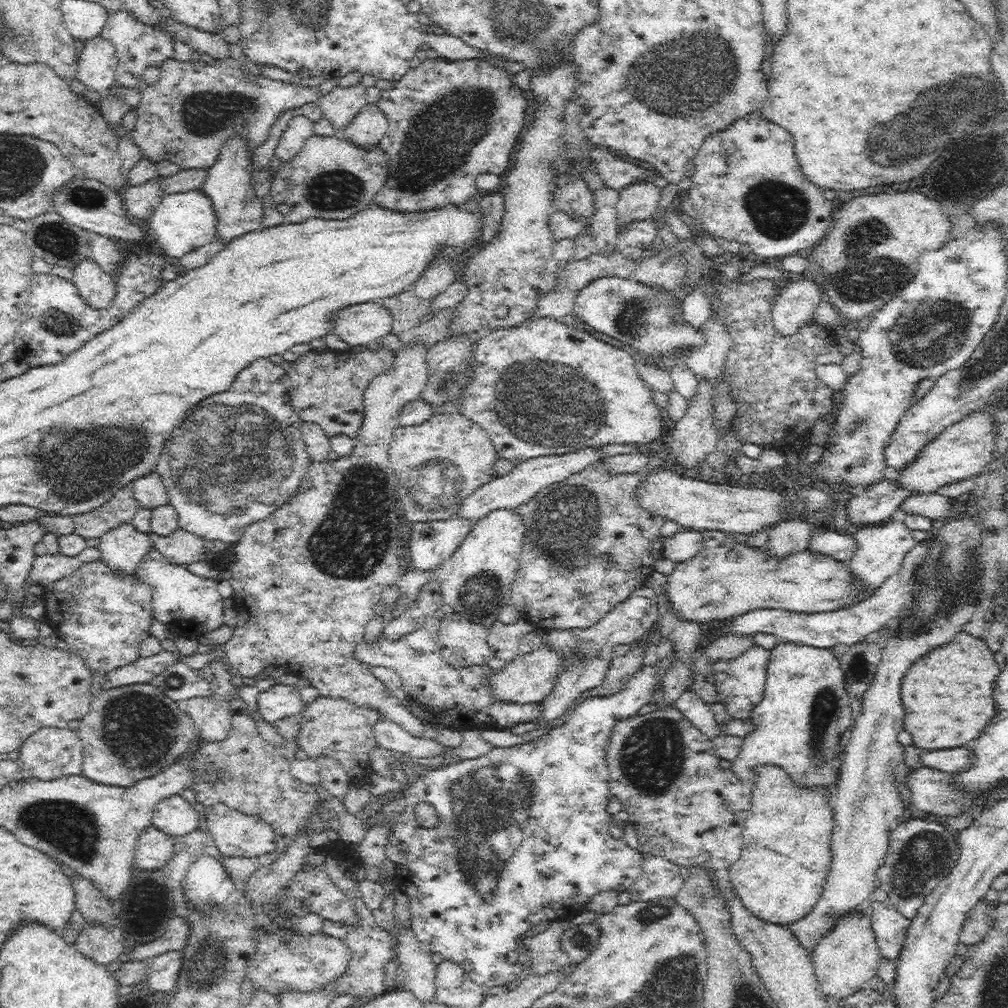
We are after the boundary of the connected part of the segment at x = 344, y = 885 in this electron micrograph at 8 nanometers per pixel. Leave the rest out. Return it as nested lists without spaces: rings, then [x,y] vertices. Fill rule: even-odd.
[[[339,838],[322,848],[310,848],[304,856],[302,871],[318,871],[327,874],[333,883],[350,898],[360,902],[358,882],[354,872],[362,867],[360,856],[356,855],[350,842]]]

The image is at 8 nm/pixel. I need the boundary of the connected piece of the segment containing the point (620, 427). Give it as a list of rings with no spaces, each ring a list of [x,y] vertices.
[[[534,315],[532,319],[520,324],[520,328],[496,329],[473,338],[470,352],[464,358],[464,364],[460,364],[461,368],[464,369],[464,374],[469,375],[465,378],[465,382],[459,384],[457,396],[452,398],[451,403],[453,410],[476,423],[476,426],[480,427],[480,430],[488,435],[488,440],[492,443],[492,447],[496,449],[496,454],[504,458],[510,458],[518,463],[528,459],[539,459],[541,456],[573,453],[590,447],[596,449],[605,444],[631,443],[637,446],[647,445],[648,442],[652,442],[652,440],[661,436],[660,407],[651,399],[652,392],[650,392],[646,382],[641,379],[638,371],[634,370],[635,365],[636,362],[624,349],[613,347],[597,339],[589,331],[577,330],[573,327],[573,324],[566,325],[548,316]]]

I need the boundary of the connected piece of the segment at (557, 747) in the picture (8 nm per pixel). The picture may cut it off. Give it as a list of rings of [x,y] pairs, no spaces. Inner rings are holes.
[[[673,644],[672,654],[668,658],[658,659],[654,666],[642,664],[611,695],[606,694],[601,697],[584,699],[584,702],[578,703],[574,709],[570,720],[564,722],[562,726],[553,727],[551,732],[546,734],[546,736],[540,736],[530,744],[492,750],[492,753],[486,754],[483,758],[464,759],[458,764],[450,764],[427,770],[417,778],[416,782],[412,782],[408,786],[408,789],[395,794],[396,798],[392,798],[390,802],[386,802],[374,816],[366,816],[366,818],[361,819],[367,831],[376,827],[386,831],[384,856],[386,861],[393,862],[396,865],[394,882],[398,884],[400,890],[403,890],[408,895],[410,903],[410,927],[418,937],[422,948],[430,951],[431,954],[439,952],[446,960],[455,960],[460,964],[464,964],[466,972],[470,974],[473,981],[482,987],[500,985],[502,982],[508,980],[518,983],[525,974],[524,970],[530,964],[529,954],[523,950],[523,945],[518,944],[526,932],[530,932],[534,926],[542,924],[544,920],[552,920],[554,918],[572,919],[584,910],[584,906],[588,900],[595,894],[603,893],[604,891],[614,891],[616,894],[624,891],[628,892],[629,888],[643,872],[643,858],[640,855],[640,849],[632,849],[622,838],[616,839],[608,833],[608,829],[616,820],[606,811],[611,795],[609,792],[609,770],[605,766],[605,745],[608,743],[609,732],[612,729],[614,720],[617,717],[632,716],[642,706],[650,704],[650,699],[654,696],[654,692],[662,686],[662,680],[664,680],[666,672],[678,660],[683,662],[683,655],[675,647],[675,644]],[[419,803],[430,804],[438,811],[440,822],[432,830],[423,830],[418,827],[414,808]]]

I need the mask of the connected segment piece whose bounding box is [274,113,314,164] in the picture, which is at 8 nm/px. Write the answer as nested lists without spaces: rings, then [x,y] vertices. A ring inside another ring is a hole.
[[[306,113],[290,119],[274,148],[274,155],[282,161],[281,164],[287,163],[300,152],[305,140],[314,134],[313,126],[314,122],[308,119]]]

